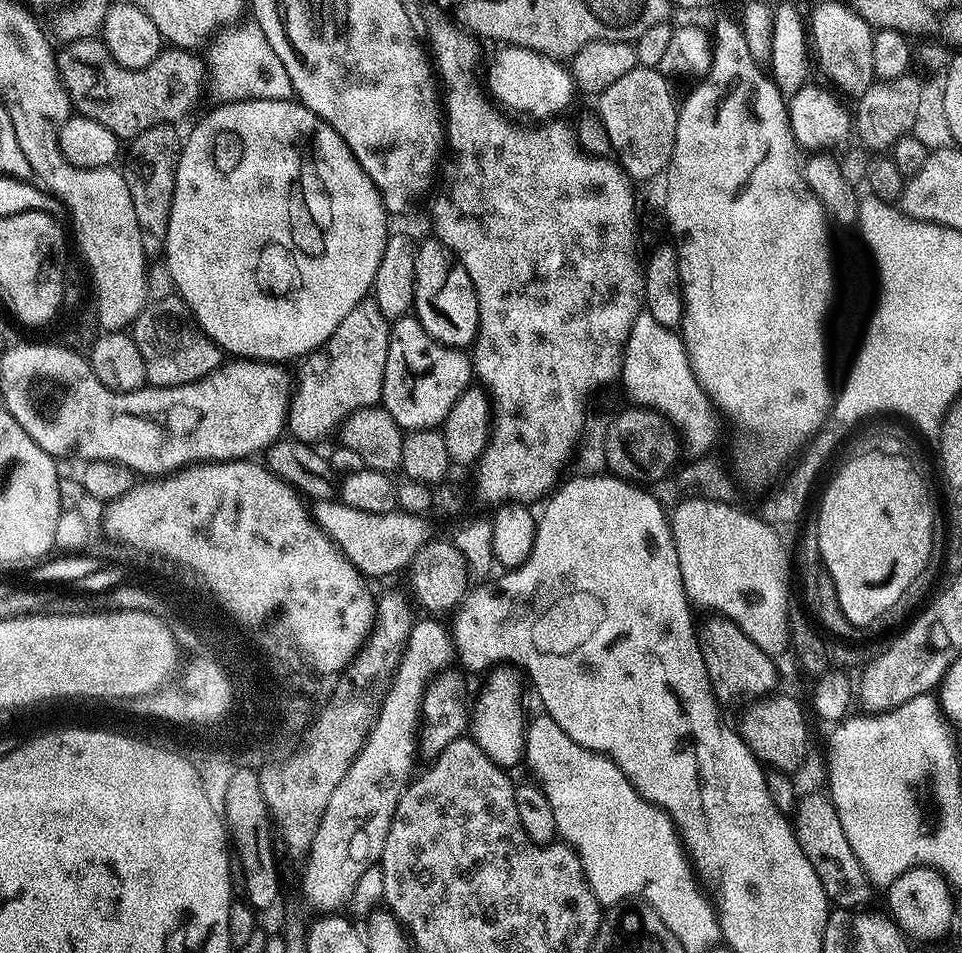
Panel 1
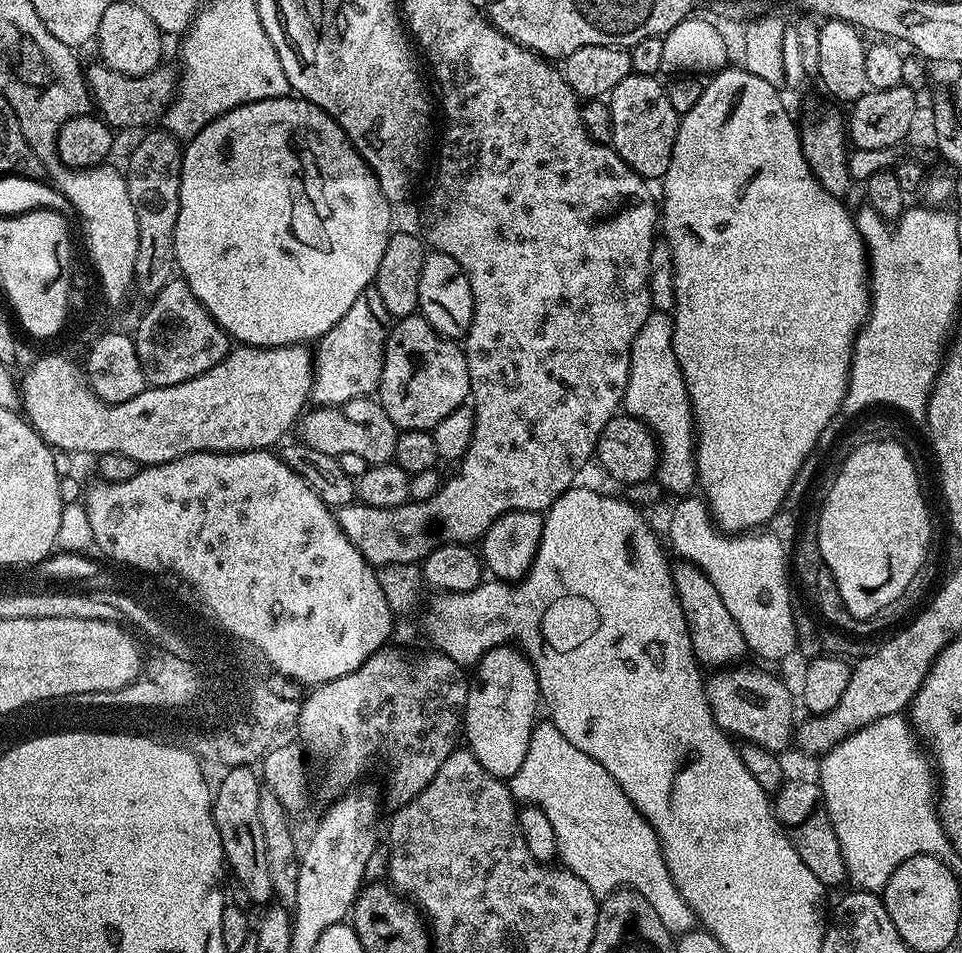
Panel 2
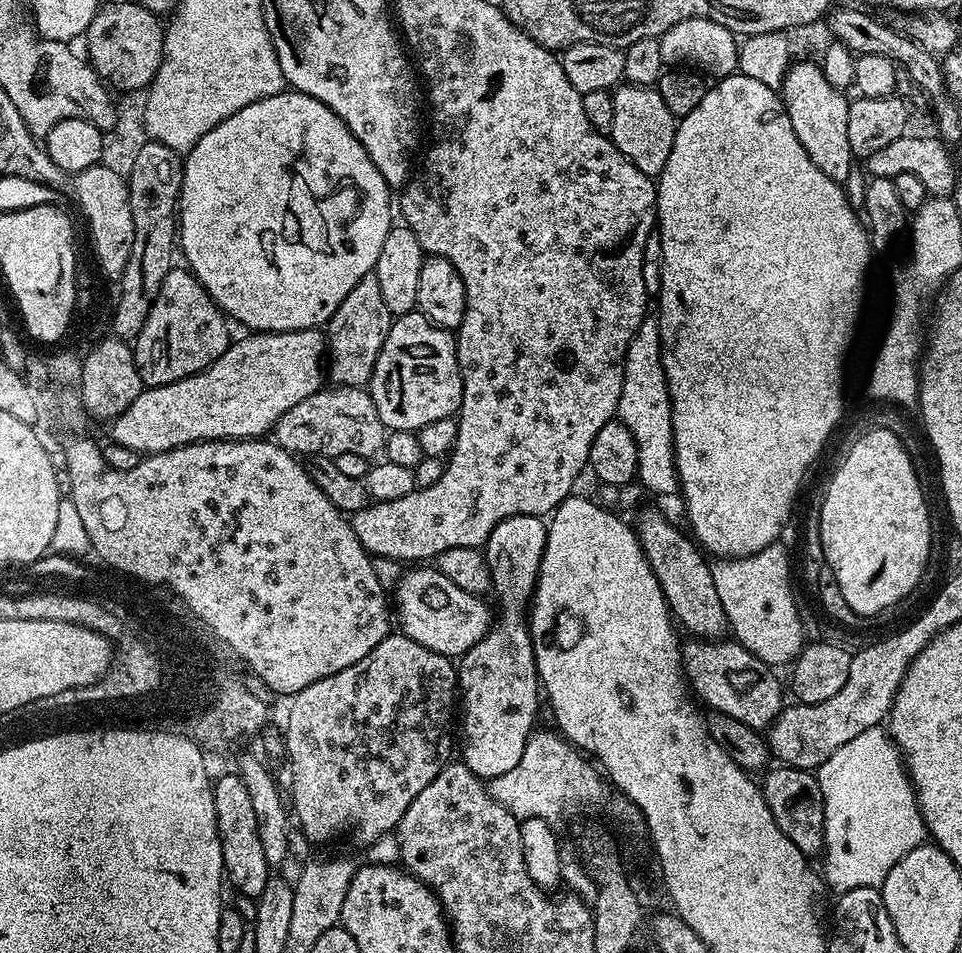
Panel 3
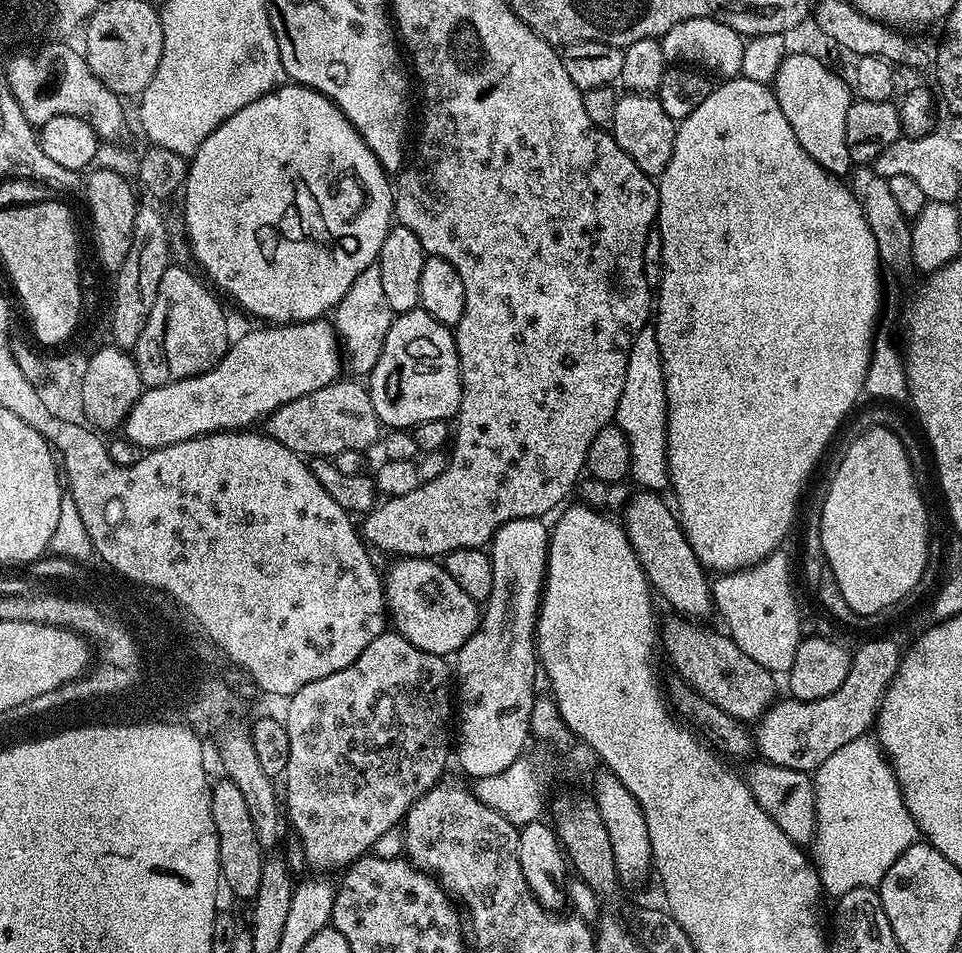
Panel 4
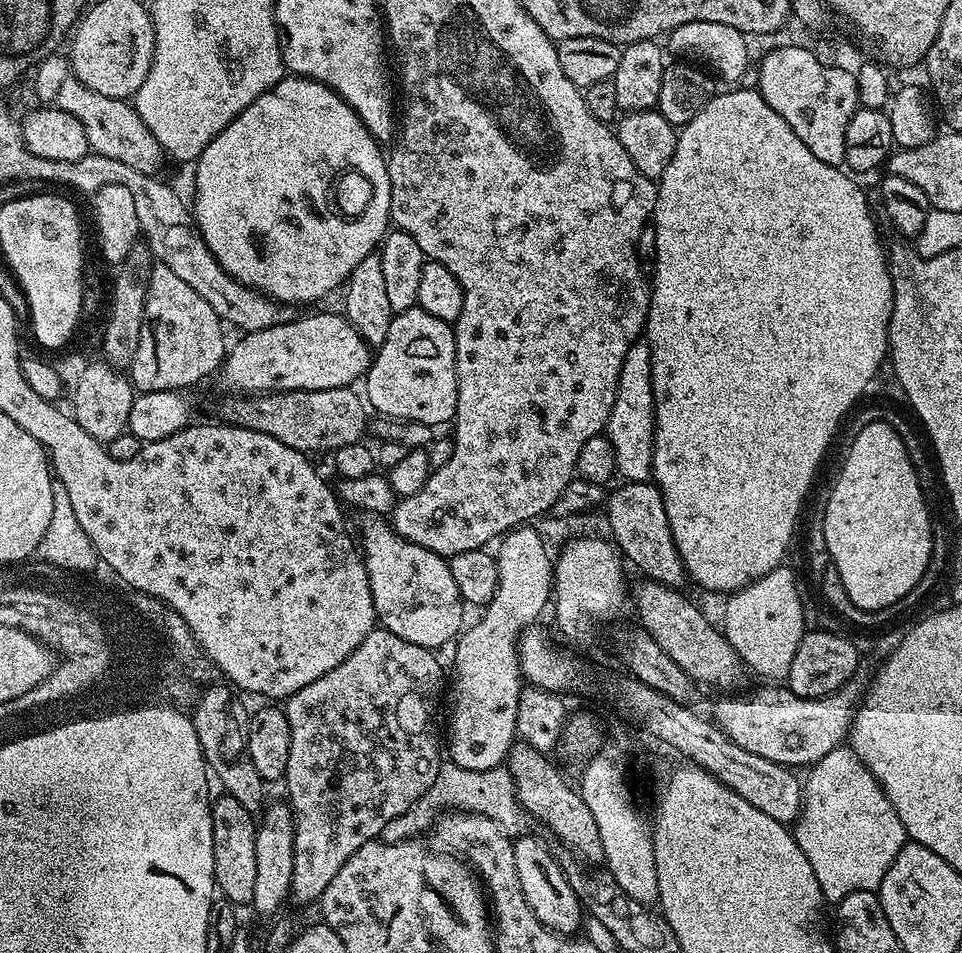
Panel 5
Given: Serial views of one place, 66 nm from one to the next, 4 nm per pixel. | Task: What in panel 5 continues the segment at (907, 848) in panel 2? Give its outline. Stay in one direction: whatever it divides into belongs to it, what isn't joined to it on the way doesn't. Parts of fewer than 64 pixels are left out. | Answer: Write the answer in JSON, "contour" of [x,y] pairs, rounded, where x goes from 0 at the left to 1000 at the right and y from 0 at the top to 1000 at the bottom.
{"contour":[[[881,783],[863,787],[859,795],[843,803],[839,810],[840,815],[836,814],[834,818],[835,844],[825,865],[825,876],[830,888],[834,888],[834,896],[838,896],[846,912],[846,921],[850,921],[858,945],[872,946],[889,936],[911,936],[921,913],[925,913],[942,885],[940,868],[929,846],[925,846],[925,837],[921,837],[909,812],[904,812],[902,805]]]}

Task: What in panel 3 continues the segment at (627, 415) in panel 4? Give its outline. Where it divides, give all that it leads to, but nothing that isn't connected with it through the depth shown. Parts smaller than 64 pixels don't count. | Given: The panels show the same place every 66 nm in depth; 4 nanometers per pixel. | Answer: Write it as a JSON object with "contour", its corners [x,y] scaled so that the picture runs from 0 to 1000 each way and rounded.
{"contour":[[[681,331],[670,332],[663,342],[649,377],[649,400],[647,413],[642,418],[640,437],[646,445],[650,445],[659,455],[659,464],[663,468],[663,489],[661,504],[666,513],[679,516],[682,520],[703,520],[707,503],[703,496],[703,477],[701,476],[701,455],[699,454],[699,418],[694,408],[694,398],[690,391],[690,364],[686,358],[686,337]]]}

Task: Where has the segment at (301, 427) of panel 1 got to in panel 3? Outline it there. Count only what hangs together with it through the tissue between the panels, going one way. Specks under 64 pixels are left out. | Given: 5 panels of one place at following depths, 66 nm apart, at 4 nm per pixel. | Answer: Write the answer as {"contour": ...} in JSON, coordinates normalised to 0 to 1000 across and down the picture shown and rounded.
{"contour":[[[391,289],[378,290],[376,296],[360,308],[356,321],[347,325],[345,335],[339,341],[339,369],[343,375],[339,390],[346,404],[378,407],[386,400],[409,335],[407,327],[401,325],[401,317],[397,317],[397,303],[393,301]]]}

